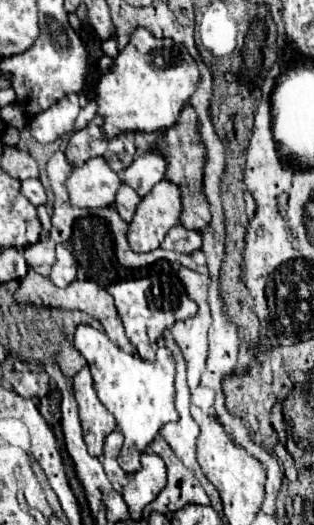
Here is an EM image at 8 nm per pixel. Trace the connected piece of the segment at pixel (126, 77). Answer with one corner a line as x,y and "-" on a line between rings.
145,28
131,32
129,44
119,50
109,72
103,72
95,86
97,114
103,116
103,132
113,138
121,132
163,132
177,122
181,104
189,100
201,80
195,60
183,44
169,38
155,38

